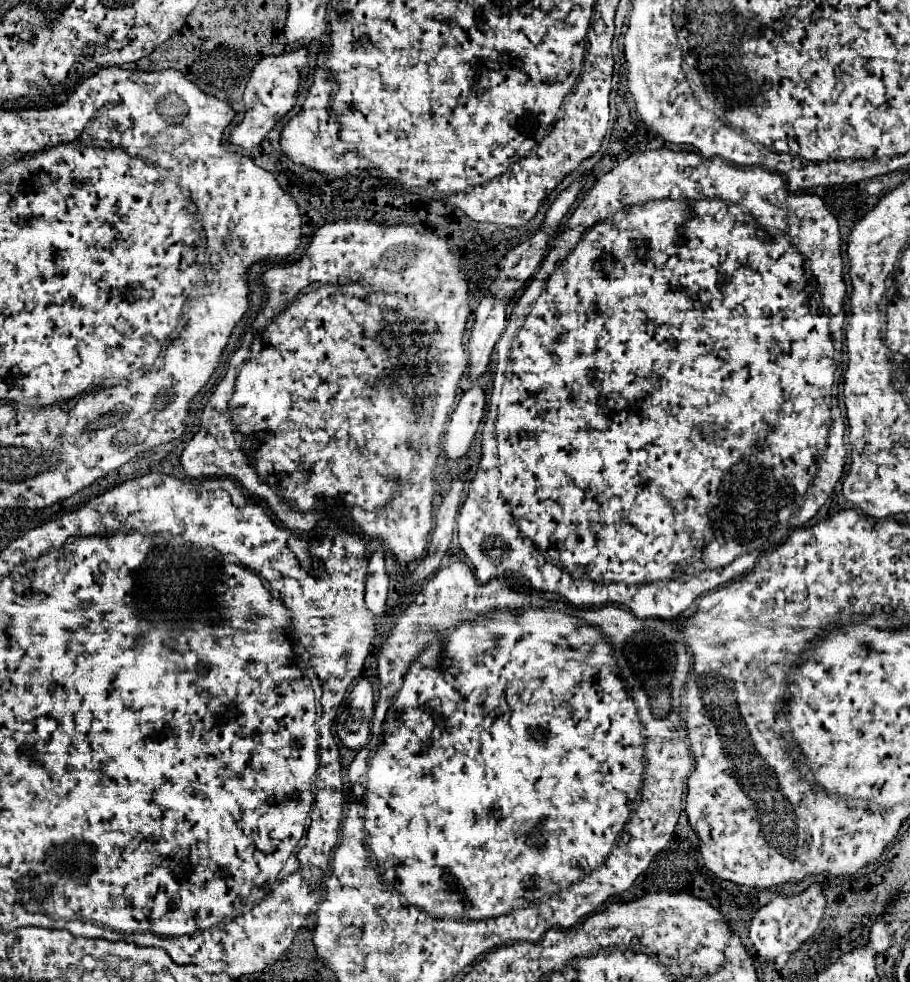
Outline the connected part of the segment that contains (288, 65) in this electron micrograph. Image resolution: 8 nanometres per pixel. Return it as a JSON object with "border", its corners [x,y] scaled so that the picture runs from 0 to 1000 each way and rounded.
{"border":[[[326,50],[322,54],[311,54],[309,58],[291,58],[287,60],[278,74],[276,74],[276,80],[269,89],[269,95],[267,95],[267,105],[269,105],[269,119],[267,123],[256,131],[252,144],[265,152],[276,152],[280,148],[285,148],[291,137],[300,131],[300,127],[311,119],[315,117],[324,103],[326,103],[326,97],[331,93],[331,70],[337,68],[337,52],[335,50]]]}

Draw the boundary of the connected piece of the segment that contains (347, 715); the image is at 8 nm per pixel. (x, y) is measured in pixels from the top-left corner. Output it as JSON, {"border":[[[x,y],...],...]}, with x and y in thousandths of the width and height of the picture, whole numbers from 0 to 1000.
{"border":[[[397,689],[395,696],[384,706],[381,720],[373,728],[370,736],[370,748],[379,761],[395,763],[403,759],[410,724],[412,724],[412,712],[408,693],[403,689]]]}

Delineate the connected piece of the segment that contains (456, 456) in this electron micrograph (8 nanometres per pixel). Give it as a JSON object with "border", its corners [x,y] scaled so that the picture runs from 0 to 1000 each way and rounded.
{"border":[[[513,396],[500,414],[493,435],[489,439],[487,455],[493,467],[493,478],[500,480],[504,467],[513,463],[518,449],[524,441],[524,435],[533,421],[533,398],[531,396]]]}

